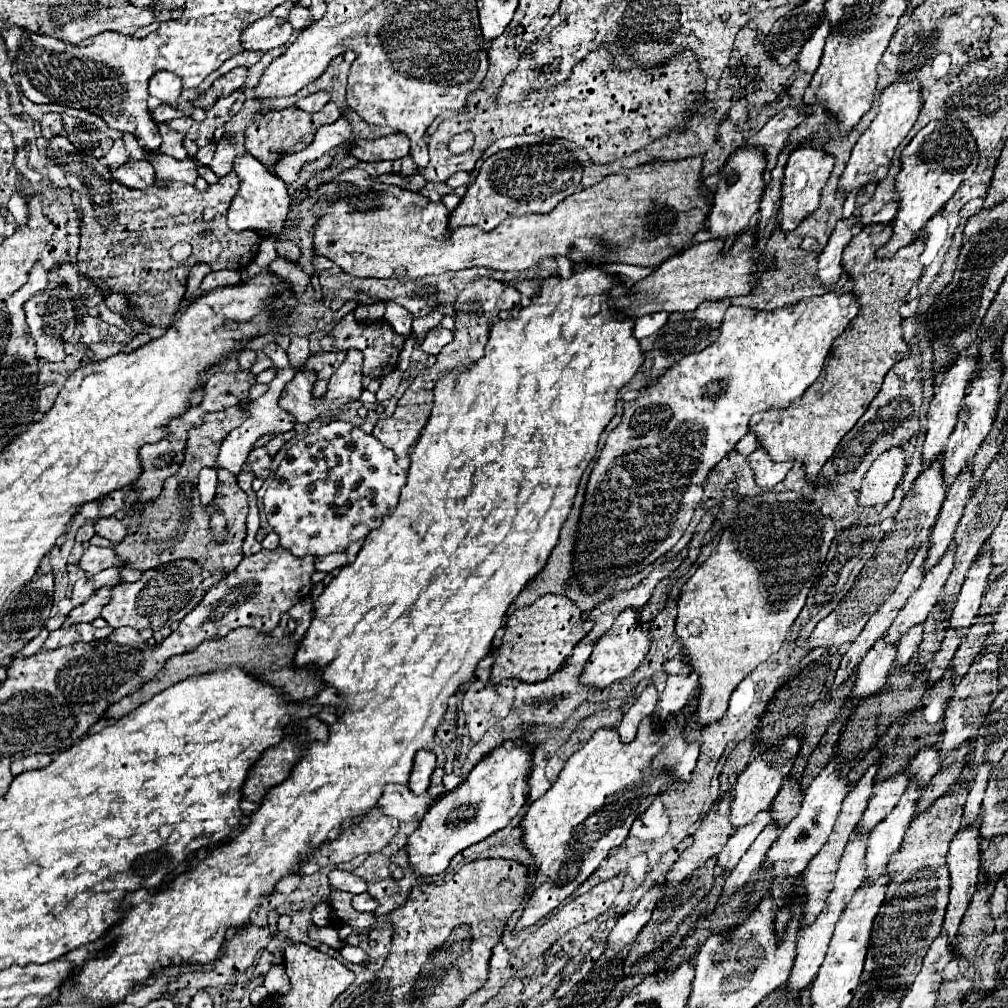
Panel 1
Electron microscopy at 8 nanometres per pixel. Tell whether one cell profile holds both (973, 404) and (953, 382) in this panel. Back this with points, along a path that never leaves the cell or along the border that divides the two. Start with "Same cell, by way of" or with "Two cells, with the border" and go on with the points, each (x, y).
Two cells, with the border (945, 451), (945, 445), (950, 434), (954, 431), (958, 412), (961, 410), (963, 399), (967, 394), (967, 387), (969, 387), (974, 378)

